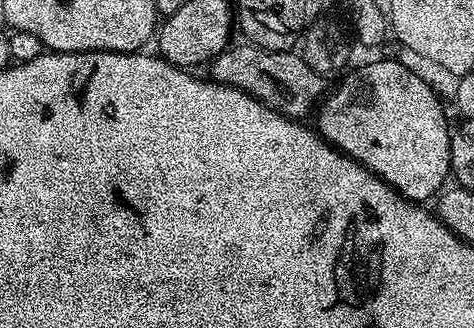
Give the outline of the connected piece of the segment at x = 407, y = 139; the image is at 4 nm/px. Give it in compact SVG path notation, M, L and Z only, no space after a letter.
M376 59L358 68L353 75L347 75L333 91L331 88L327 92L326 98L319 104L314 115L315 130L341 155L349 155L361 163L409 203L424 205L427 199L435 200L448 183L452 169L452 131L435 89L418 72L411 71L396 59Z

